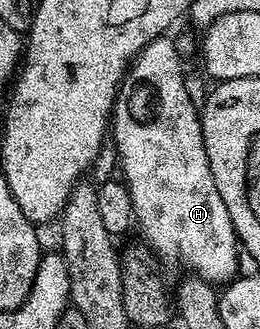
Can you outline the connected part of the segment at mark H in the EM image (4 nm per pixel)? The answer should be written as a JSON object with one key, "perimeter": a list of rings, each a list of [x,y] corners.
{"perimeter":[[[162,37],[153,39],[144,47],[143,50],[137,54],[137,58],[133,60],[128,72],[128,82],[133,82],[137,87],[150,87],[153,90],[153,116],[150,119],[141,120],[139,116],[133,112],[133,91],[128,85],[122,86],[117,93],[117,99],[113,102],[113,114],[111,116],[111,143],[117,146],[117,159],[121,162],[121,171],[123,182],[129,188],[129,196],[133,202],[133,217],[140,225],[140,238],[144,240],[150,251],[154,252],[158,260],[165,261],[165,259],[178,259],[183,266],[189,267],[190,272],[196,273],[201,279],[212,285],[225,285],[230,282],[238,274],[237,271],[237,251],[239,255],[239,244],[237,241],[237,234],[233,228],[231,221],[231,213],[227,213],[227,205],[223,205],[223,197],[219,197],[219,189],[215,189],[215,177],[211,177],[211,165],[207,161],[207,149],[203,141],[203,129],[201,128],[201,117],[199,114],[199,107],[193,104],[193,99],[189,96],[189,87],[185,84],[185,71],[181,68],[181,55],[177,52],[175,44],[169,40],[169,37]]]}

